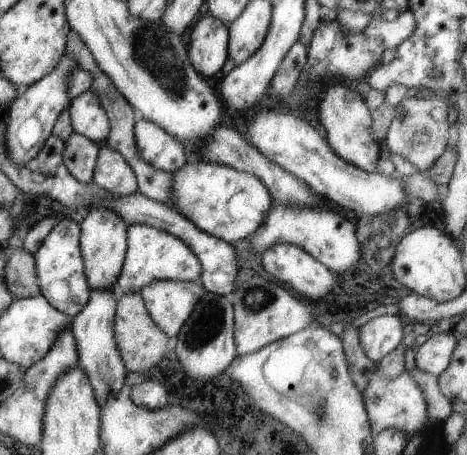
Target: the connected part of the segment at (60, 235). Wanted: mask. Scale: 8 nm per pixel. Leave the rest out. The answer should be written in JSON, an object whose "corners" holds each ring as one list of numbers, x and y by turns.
{"corners":[[62,219,58,223,55,222,33,254,40,294,53,309,68,315,71,319,86,306,90,296,83,273,84,267,78,242,79,234,80,225,72,220]]}

